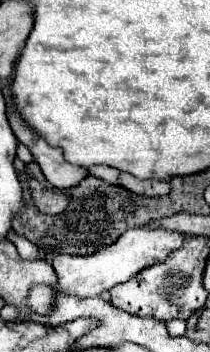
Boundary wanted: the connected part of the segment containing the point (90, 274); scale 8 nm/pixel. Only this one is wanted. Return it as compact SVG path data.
M137 227L137 229L129 229L125 231L113 245L109 245L107 249L101 249L97 253L91 255L55 255L51 265L57 273L57 283L55 285L35 285L29 289L29 297L27 297L27 313L29 315L47 315L53 309L55 297L57 293L65 293L65 295L75 295L79 299L87 299L93 295L99 295L103 291L109 291L111 287L115 287L117 283L125 283L129 281L133 275L137 275L137 271L155 265L157 261L163 261L169 253L173 253L175 249L181 247L181 241L185 237L179 233L171 233L165 229L147 229L147 227Z

